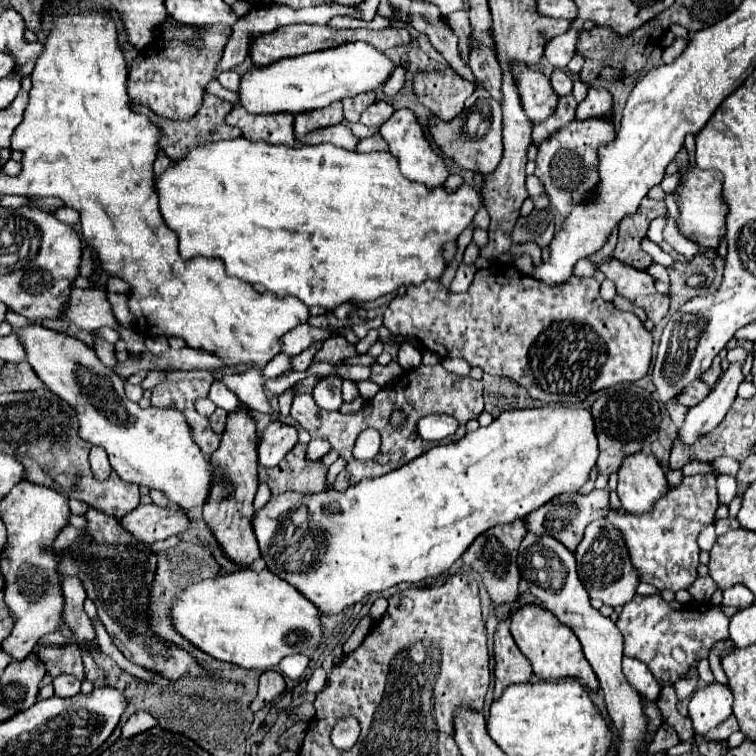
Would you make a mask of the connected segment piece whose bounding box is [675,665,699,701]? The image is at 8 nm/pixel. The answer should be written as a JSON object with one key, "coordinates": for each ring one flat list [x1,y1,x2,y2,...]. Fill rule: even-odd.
{"coordinates":[[693,665,691,671,689,671,689,675,687,675,685,679,679,679,677,685,675,685,677,699,679,699,679,701,689,699,689,695,691,695,691,693,695,691,695,687,697,687,697,681,699,681,699,677,697,677,697,665]]}

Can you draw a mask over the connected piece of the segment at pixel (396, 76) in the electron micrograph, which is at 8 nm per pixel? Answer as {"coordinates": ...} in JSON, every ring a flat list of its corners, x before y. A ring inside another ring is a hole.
{"coordinates":[[399,65,393,71,393,77,389,77,389,81,385,83,385,87,382,87,383,93,388,96,394,96,401,89,401,85,403,85,403,75,405,75,405,67]]}

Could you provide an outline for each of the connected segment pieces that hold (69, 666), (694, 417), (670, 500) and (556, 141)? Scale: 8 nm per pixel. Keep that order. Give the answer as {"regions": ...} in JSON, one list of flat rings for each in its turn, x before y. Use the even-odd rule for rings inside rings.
{"regions":[[[75,644,66,645,65,649,39,649,37,657,45,663,51,677,69,674,83,680,83,661,81,652]],[[731,363,729,369,717,381,717,385,711,389,709,397,705,397,699,405,689,409,683,427,679,429,679,439,691,445,697,441,697,437,713,431,723,421,725,413,731,409,741,381,741,363]],[[691,475,683,477,679,485,669,487,665,493,665,499,659,499,649,511,649,515,629,515,623,509,609,507,607,519,617,525,621,535,625,535,625,545,629,547,629,557,633,567,639,573,639,579,645,583,651,583,659,591,669,589,677,593,679,589,687,589,695,579,697,579,697,567,699,567,699,545,697,545,697,535,703,527,711,525,715,521,715,511,717,511,717,489,715,489,715,477,713,475]],[[609,117,599,119,585,119,585,121,571,121,557,133,553,133,547,141,539,145,537,151,537,167,535,175,545,185,545,193,549,195,551,203,557,207,561,215,573,207,573,203,581,203,589,199,599,177,597,177,597,147,605,145,615,139,615,127]]]}

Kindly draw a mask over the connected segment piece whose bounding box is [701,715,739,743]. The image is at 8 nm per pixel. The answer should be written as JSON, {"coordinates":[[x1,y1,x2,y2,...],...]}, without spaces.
{"coordinates":[[731,715,731,717,725,719,725,723,717,725,713,731,707,731,707,733,701,735,701,737,703,737,705,741,717,741,717,743,723,743,723,741,727,741,727,737,729,737,733,731,737,731,737,729,739,729,737,719]]}

